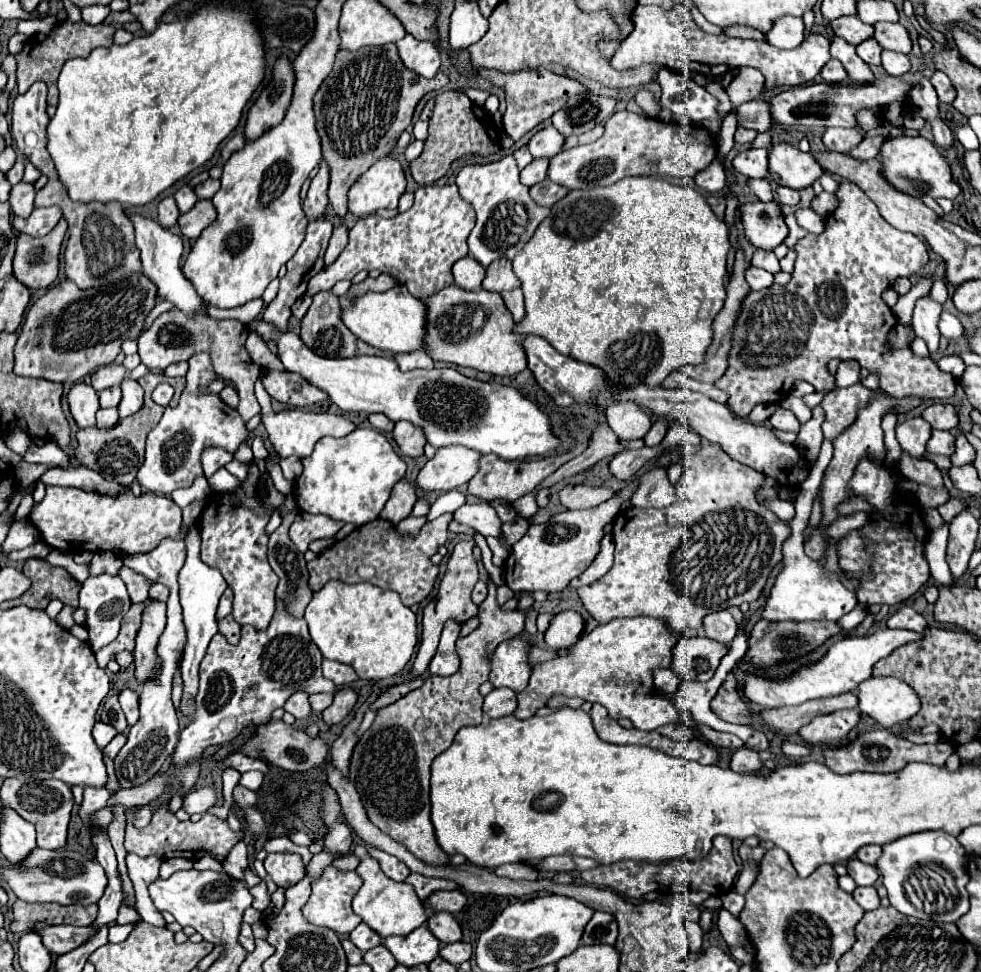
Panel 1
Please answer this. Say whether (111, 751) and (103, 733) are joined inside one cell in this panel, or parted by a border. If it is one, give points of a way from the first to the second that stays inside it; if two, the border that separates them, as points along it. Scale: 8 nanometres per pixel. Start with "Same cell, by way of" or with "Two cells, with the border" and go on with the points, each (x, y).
Two cells, with the border (102, 749), (119, 732)

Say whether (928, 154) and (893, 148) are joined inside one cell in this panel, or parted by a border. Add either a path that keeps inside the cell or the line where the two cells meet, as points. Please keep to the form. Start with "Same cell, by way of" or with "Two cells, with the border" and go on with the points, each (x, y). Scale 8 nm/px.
Same cell, by way of (911, 149)

